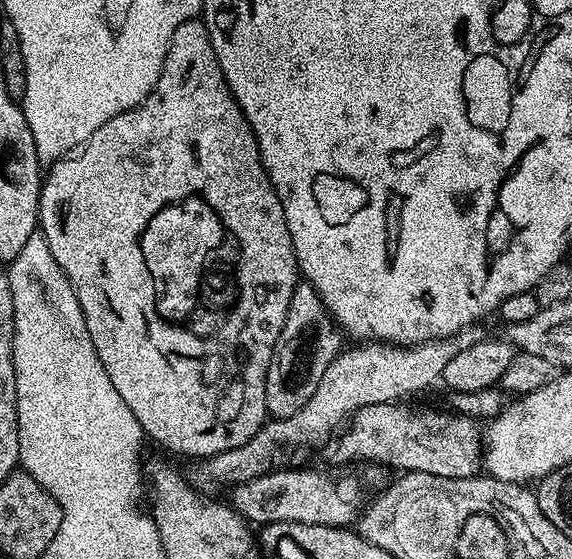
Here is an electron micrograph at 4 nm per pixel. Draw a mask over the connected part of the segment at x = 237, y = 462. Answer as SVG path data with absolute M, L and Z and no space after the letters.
M470 326L454 336L446 336L444 340L425 340L422 344L408 346L361 342L353 346L357 348L351 349L350 352L349 349L342 351L340 356L333 359L331 366L327 366L327 374L323 374L323 382L319 382L319 390L311 394L307 406L295 410L291 418L270 419L262 424L243 446L235 446L235 450L208 457L204 461L206 474L213 476L217 484L243 484L270 471L274 467L273 459L276 458L277 452L283 451L284 448L293 452L304 444L310 444L313 448L324 449L334 439L338 429L359 409L372 404L401 402L409 398L405 396L411 395L412 392L421 392L433 383L438 383L443 370L447 370L447 362L451 362L455 354L467 350L467 346L482 343L483 335L481 336L479 329L480 327Z

